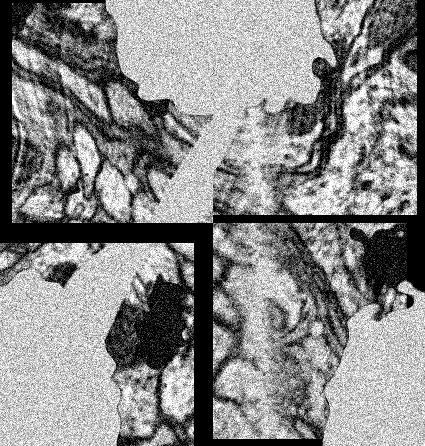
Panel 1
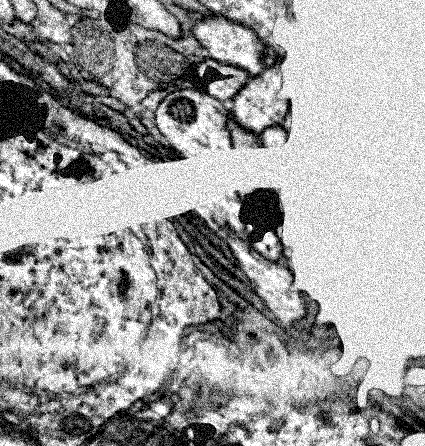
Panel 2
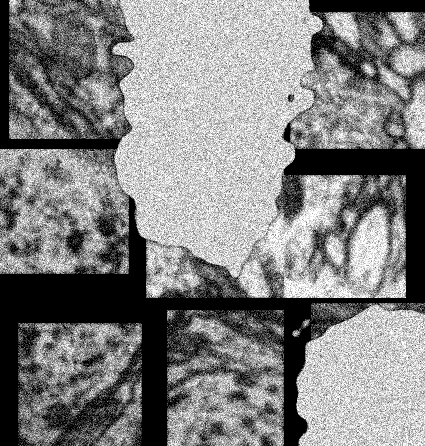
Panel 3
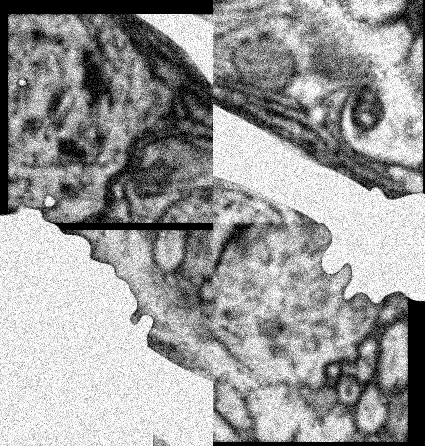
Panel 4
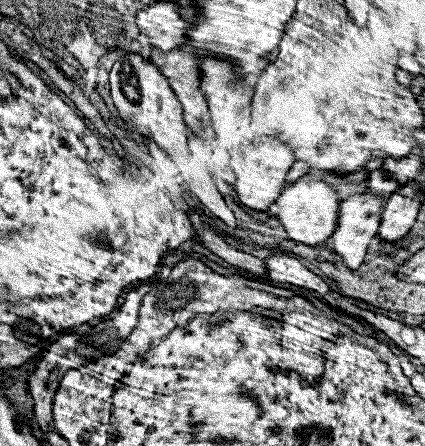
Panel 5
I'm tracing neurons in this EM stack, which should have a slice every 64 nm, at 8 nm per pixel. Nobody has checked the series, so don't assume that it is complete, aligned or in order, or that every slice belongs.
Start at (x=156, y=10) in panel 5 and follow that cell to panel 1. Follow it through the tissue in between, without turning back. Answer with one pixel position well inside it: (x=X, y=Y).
(x=235, y=380)

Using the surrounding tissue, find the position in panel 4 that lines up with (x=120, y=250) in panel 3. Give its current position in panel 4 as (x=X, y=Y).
(x=100, y=115)

